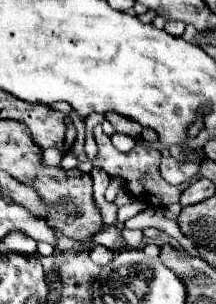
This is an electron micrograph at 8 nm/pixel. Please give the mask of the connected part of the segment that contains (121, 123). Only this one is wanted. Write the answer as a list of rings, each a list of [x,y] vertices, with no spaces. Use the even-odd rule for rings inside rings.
[[[106,113],[106,115],[104,115],[104,119],[112,123],[114,131],[118,131],[118,133],[124,133],[124,135],[130,135],[130,137],[134,137],[134,139],[136,139],[136,137],[140,135],[140,131],[142,131],[138,123],[134,123],[132,119],[120,117],[118,113]]]

